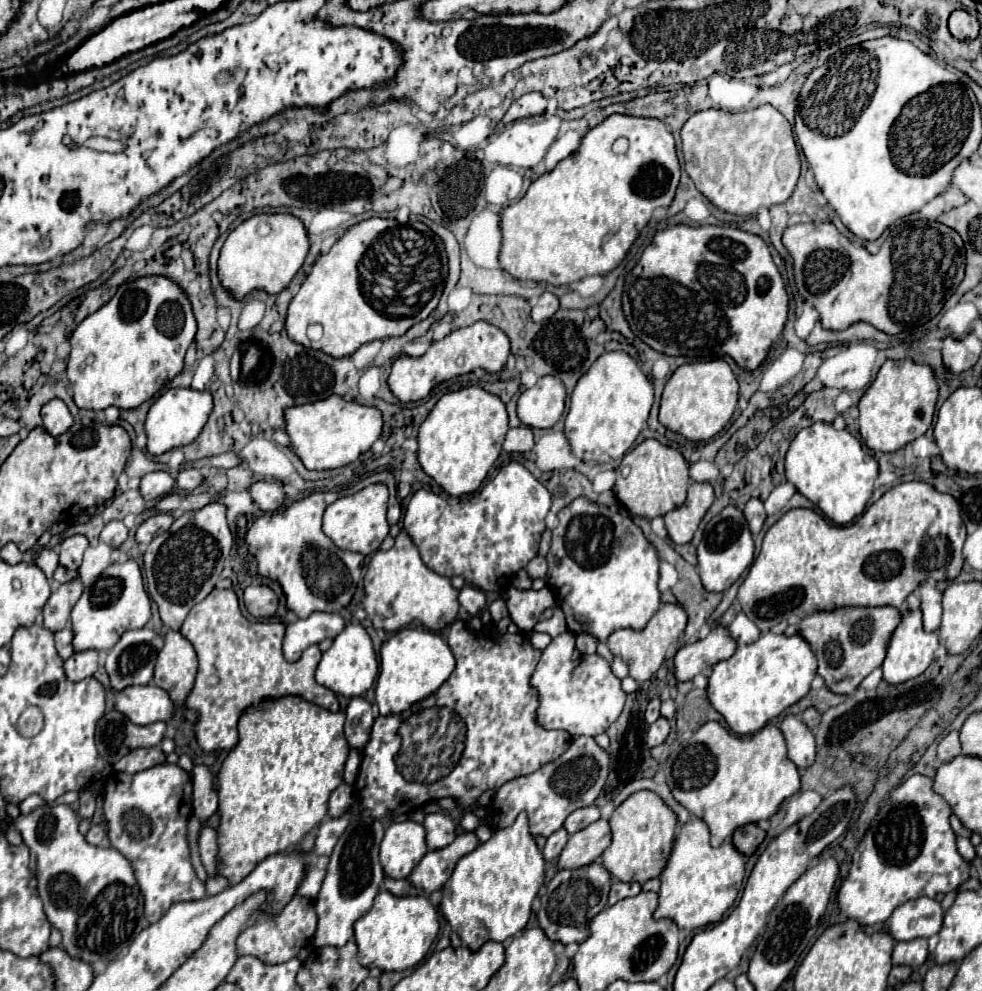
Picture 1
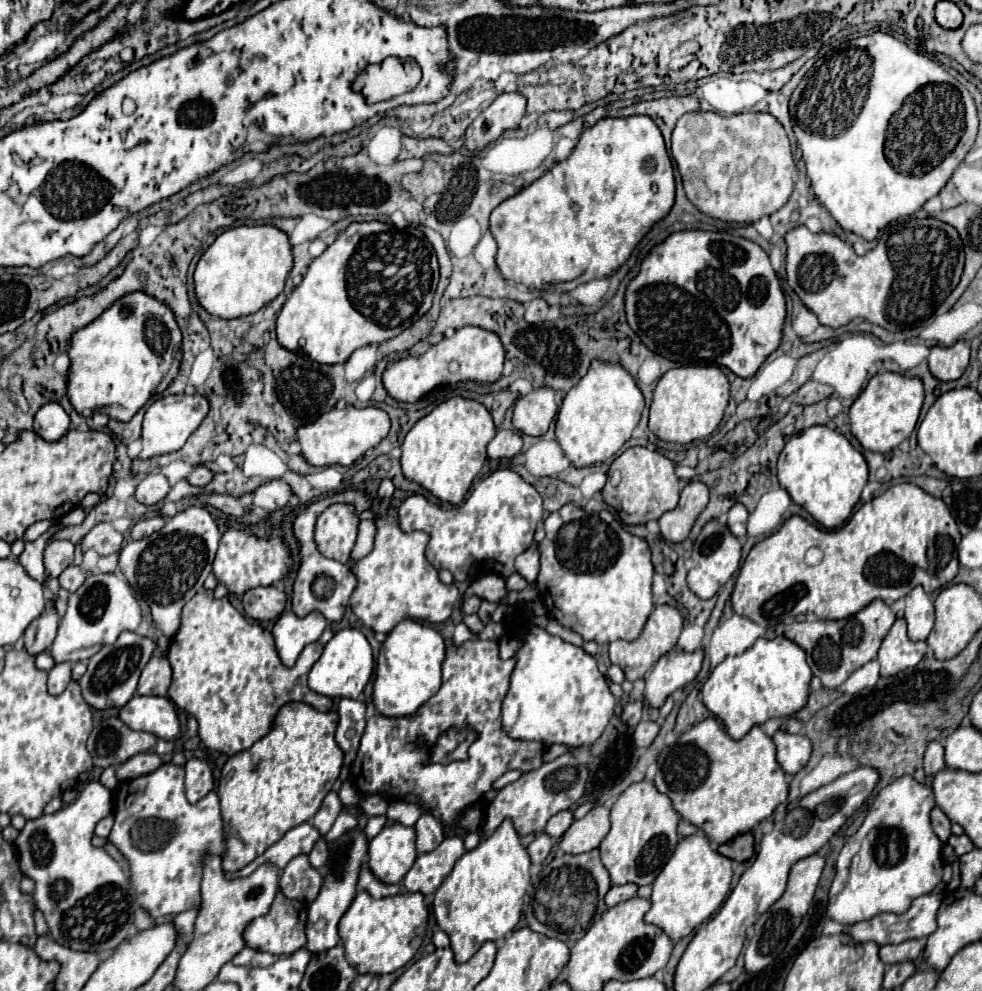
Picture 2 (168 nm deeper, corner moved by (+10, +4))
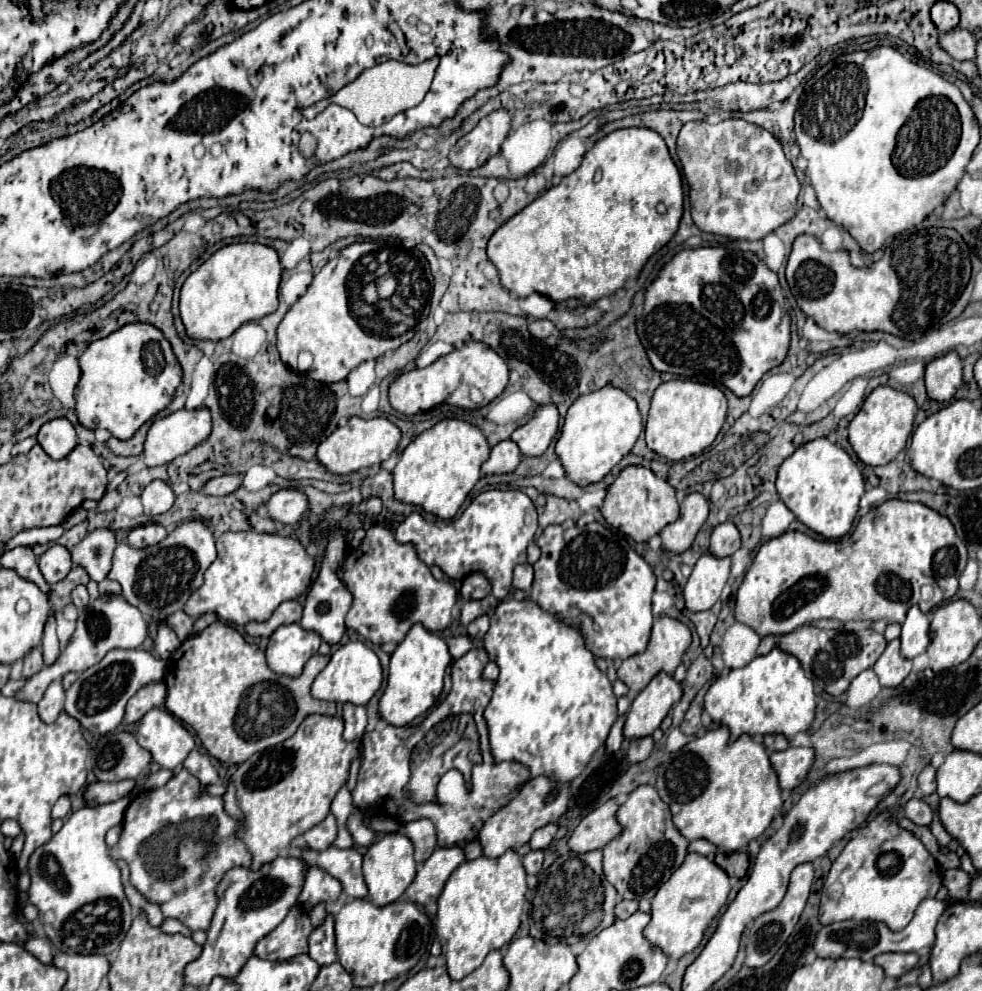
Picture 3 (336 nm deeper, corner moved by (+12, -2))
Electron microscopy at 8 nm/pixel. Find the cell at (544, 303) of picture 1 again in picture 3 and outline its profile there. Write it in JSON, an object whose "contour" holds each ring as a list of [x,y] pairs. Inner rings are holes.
{"contour":[[[533,320],[533,322],[529,324],[529,332],[531,332],[531,336],[535,336],[535,338],[547,338],[547,336],[551,336],[553,330],[555,330],[555,326],[553,326],[553,322],[549,322],[549,320]]]}

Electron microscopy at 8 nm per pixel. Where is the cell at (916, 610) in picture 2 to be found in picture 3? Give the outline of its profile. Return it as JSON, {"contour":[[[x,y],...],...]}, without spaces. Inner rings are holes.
{"contour":[[[911,606],[901,626],[901,654],[905,658],[915,658],[925,652],[929,642],[929,616],[923,614],[919,606]]]}

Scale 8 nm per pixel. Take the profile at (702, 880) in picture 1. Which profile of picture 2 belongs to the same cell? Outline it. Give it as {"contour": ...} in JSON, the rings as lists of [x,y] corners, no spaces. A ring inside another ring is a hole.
{"contour":[[[701,830],[685,836],[677,842],[673,856],[653,882],[651,910],[645,914],[645,920],[659,926],[673,942],[677,942],[719,910],[719,906],[729,896],[731,878],[731,860],[721,856],[717,850],[711,850],[709,840]]]}

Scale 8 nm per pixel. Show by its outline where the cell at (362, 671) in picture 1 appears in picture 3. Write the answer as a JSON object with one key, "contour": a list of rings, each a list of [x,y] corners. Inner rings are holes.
{"contour":[[[347,642],[345,646],[337,648],[331,654],[331,662],[321,670],[315,678],[311,694],[317,700],[331,700],[331,702],[351,702],[357,706],[365,706],[381,688],[383,684],[383,668],[377,654],[367,648],[363,642]]]}

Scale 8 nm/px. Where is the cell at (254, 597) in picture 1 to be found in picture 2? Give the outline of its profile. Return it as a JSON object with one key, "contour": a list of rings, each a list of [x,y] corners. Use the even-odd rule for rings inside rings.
{"contour":[[[259,586],[259,588],[253,588],[251,592],[253,592],[251,598],[249,596],[243,598],[243,608],[245,608],[245,614],[249,618],[253,618],[253,620],[273,620],[283,612],[287,596],[279,588]]]}

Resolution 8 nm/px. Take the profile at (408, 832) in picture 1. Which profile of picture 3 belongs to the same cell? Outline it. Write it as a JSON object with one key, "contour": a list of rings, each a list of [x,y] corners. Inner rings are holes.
{"contour":[[[399,832],[383,836],[379,842],[367,848],[363,856],[363,876],[369,888],[369,898],[375,906],[387,906],[403,896],[411,878],[415,878],[415,860],[413,860],[413,846],[411,840]]]}

